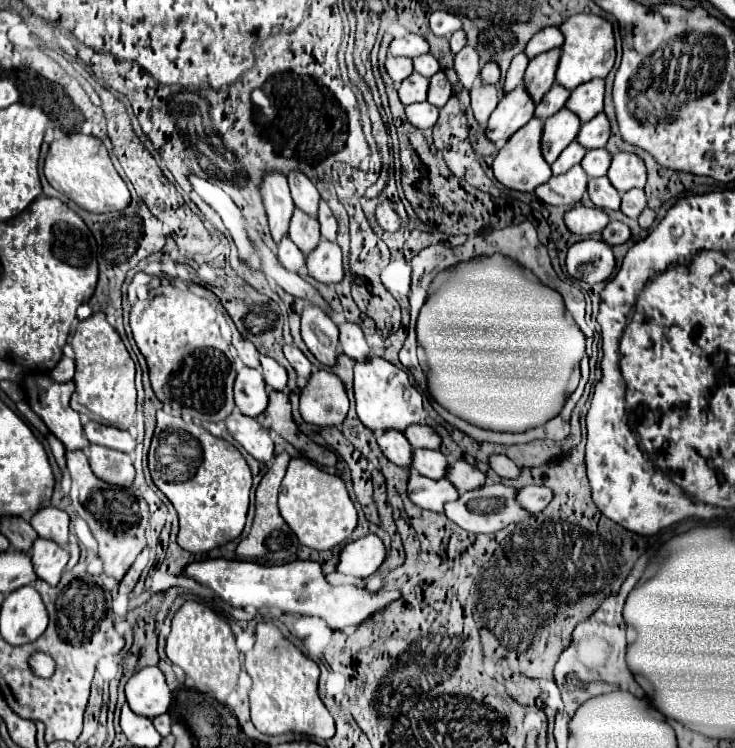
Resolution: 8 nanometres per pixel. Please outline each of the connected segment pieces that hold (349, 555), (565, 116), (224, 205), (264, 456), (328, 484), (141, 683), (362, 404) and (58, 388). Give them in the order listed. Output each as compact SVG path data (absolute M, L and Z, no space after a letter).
M365 535L349 543L339 557L337 573L353 579L365 579L373 575L387 559L387 549L377 535Z
M565 107L545 121L541 135L541 153L549 165L553 165L559 153L577 137L579 127L579 117Z
M193 173L187 175L193 191L207 203L211 205L223 219L225 227L229 229L237 249L239 249L239 257L247 263L251 263L251 257L253 257L253 243L245 231L245 219L239 211L239 207L229 199L229 197L223 197L223 191L207 191L207 181L201 179L201 177L195 177Z
M233 411L225 419L225 425L231 437L257 461L267 463L269 459L273 459L273 439L269 431L263 425L259 425L255 419L245 417L239 411Z
M291 459L279 489L279 511L299 537L301 545L315 551L329 551L345 543L357 527L357 509L347 493L343 479L321 471L307 459Z
M143 667L125 685L129 707L143 717L157 717L169 709L171 691L159 667Z
M371 357L367 363L355 363L355 403L361 423L369 429L383 431L393 427L403 431L407 425L423 421L421 393L411 385L409 375L403 369L381 357Z
M31 371L27 375L27 381L25 381L25 399L31 405L31 409L45 421L49 431L57 439L63 441L67 451L85 451L89 447L89 441L87 441L85 433L83 433L81 417L69 405L69 399L71 399L73 391L75 391L73 381L69 381L69 383L53 383L45 373L39 373L39 371Z

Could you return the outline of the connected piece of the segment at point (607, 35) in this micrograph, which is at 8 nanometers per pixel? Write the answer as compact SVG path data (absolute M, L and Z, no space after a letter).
M573 15L571 19L559 25L559 31L565 37L561 47L559 67L557 67L557 83L561 87L573 91L581 83L587 83L599 77L605 79L609 75L615 61L615 39L613 39L613 27L609 21L597 15Z

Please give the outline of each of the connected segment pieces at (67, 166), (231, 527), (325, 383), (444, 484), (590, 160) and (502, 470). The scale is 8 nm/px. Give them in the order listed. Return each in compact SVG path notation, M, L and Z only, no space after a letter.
M71 132L63 139L53 141L45 157L43 173L57 191L61 191L67 199L75 201L85 211L91 213L121 211L131 203L129 189L125 181L119 177L119 173L115 171L105 145L101 143L101 139L93 135Z
M157 411L157 427L149 449L149 471L159 491L173 503L179 513L179 535L177 543L189 553L207 553L237 539L245 527L245 515L249 509L251 471L243 455L235 445L221 437L213 437L209 431L195 423L185 423L179 417Z
M317 371L301 389L301 417L319 427L341 425L349 411L349 397L343 381L331 371Z
M417 473L409 475L407 495L413 501L413 505L427 509L427 511L435 511L435 513L443 513L443 505L459 497L457 489L447 479L435 481Z
M607 149L587 151L587 155L581 161L581 167L589 177L603 177L609 165L611 165L611 155L607 153Z
M495 455L491 457L491 467L493 471L499 475L499 477L505 477L505 479L517 479L521 475L519 467L505 455Z

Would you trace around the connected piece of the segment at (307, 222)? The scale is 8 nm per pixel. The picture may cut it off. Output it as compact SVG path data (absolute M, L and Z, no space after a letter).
M293 211L293 219L289 225L289 237L291 241L303 251L309 253L319 243L319 221L317 217L305 215L303 211Z

